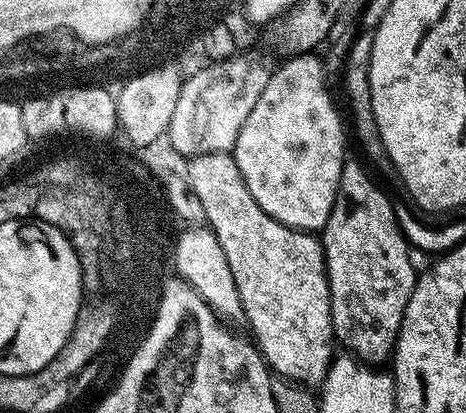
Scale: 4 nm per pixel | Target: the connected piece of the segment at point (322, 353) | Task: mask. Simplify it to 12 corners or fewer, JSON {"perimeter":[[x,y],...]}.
{"perimeter":[[233,154],[185,177],[275,376],[336,355],[321,238],[268,217]]}

